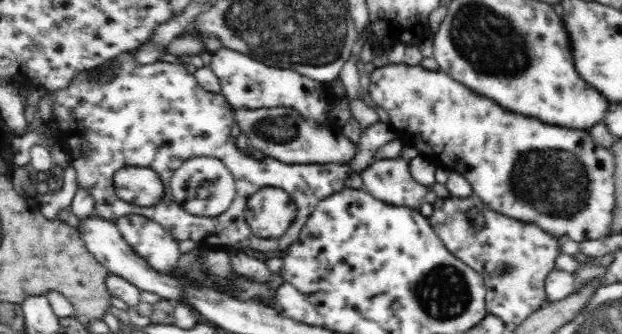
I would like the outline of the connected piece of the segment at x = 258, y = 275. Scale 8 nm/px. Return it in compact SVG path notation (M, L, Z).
M230 248L226 252L229 255L233 271L237 274L246 276L250 280L267 283L274 291L285 282L279 272L270 271L265 262L248 256L244 251Z

